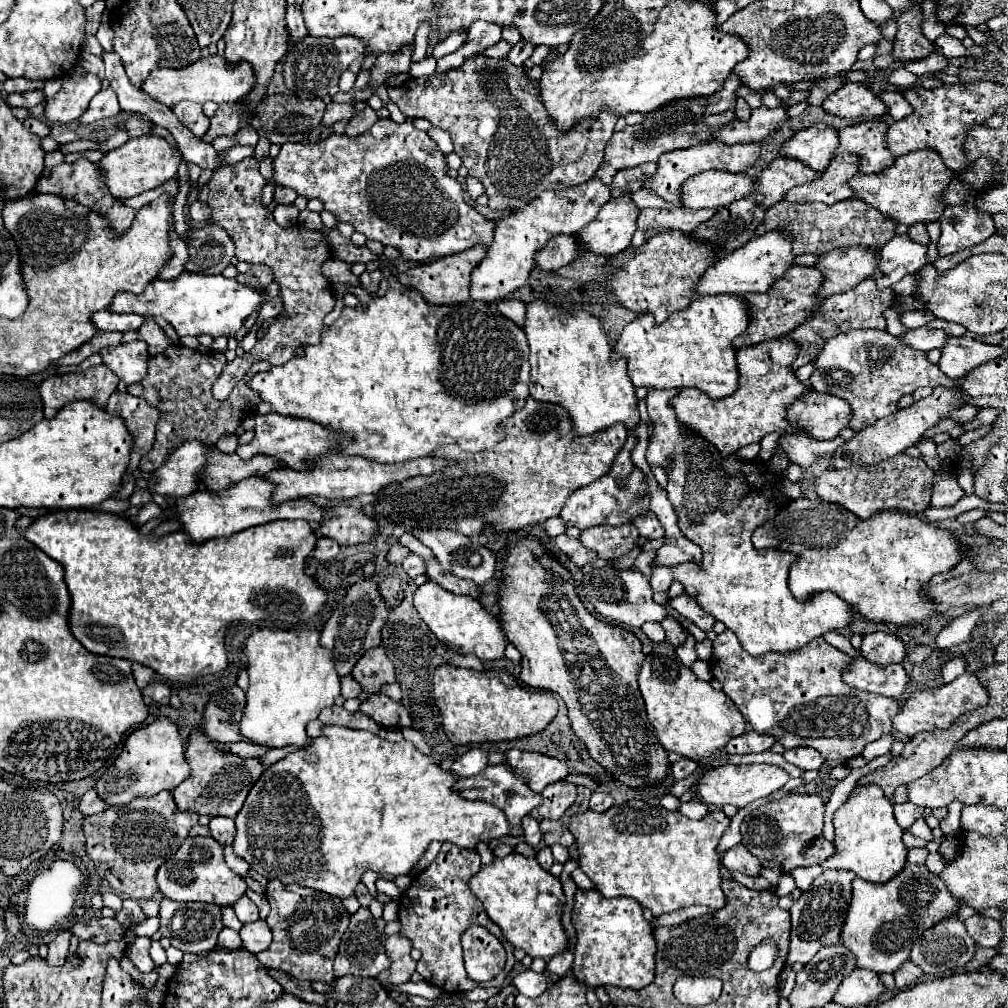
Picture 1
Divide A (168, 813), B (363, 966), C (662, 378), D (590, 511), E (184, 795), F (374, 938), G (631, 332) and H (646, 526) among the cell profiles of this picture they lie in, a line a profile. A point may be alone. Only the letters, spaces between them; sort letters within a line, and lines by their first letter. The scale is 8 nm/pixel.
A
B F
C G
D
E
H

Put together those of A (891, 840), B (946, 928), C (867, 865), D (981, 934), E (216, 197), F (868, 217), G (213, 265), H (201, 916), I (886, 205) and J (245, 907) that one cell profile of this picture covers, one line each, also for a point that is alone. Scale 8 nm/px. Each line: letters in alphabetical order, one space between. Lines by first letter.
A C
B
D
E
F
G
H
I
J

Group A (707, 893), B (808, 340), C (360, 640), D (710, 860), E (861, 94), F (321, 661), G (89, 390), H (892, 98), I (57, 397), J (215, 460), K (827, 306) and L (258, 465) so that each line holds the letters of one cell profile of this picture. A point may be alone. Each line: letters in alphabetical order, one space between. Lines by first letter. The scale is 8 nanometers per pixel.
A D
B K
C
E
F
G I
H
J L

